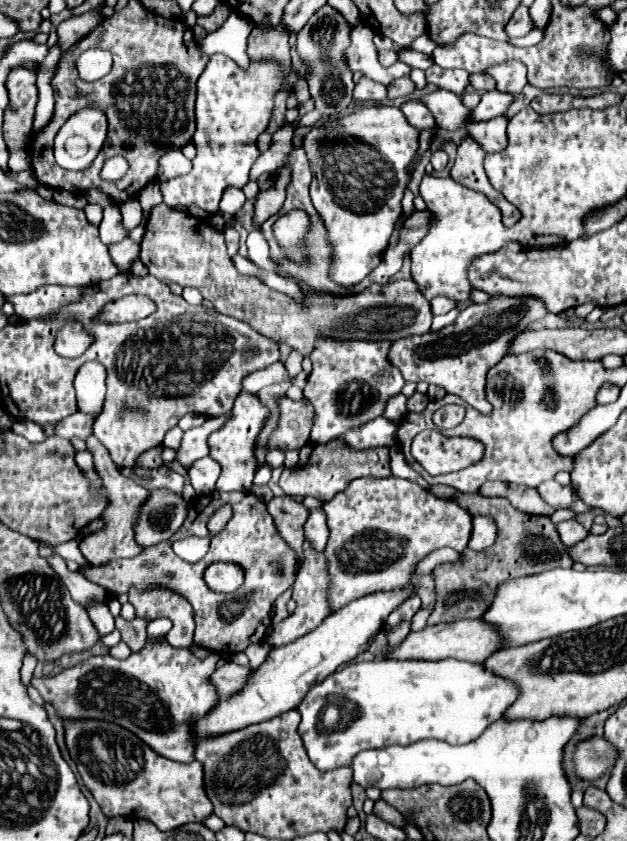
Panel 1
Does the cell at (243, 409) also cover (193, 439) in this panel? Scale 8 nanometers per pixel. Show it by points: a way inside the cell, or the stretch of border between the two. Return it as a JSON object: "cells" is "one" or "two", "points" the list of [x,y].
{"cells":"two","points":[[209,455],[208,436],[217,429],[220,429],[221,425],[224,425],[225,421],[231,418],[231,413]]}

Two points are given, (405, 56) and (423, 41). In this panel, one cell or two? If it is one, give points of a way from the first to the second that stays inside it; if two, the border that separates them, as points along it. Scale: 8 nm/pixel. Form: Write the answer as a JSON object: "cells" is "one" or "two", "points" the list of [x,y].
{"cells":"two","points":[[407,49],[424,53],[428,56],[433,55]]}

